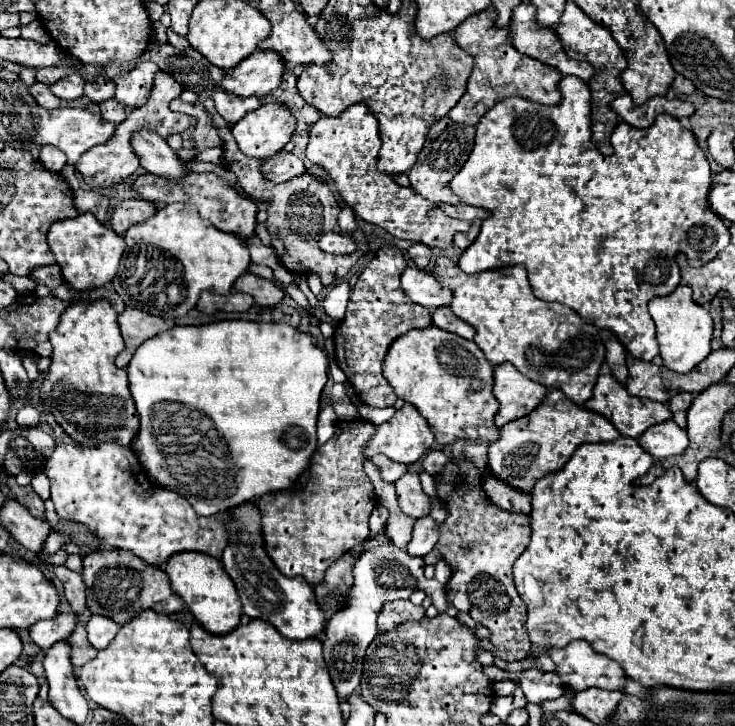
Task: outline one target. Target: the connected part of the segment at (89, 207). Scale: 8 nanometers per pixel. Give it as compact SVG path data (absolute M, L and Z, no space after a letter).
M77 189L75 191L75 207L79 213L93 213L99 219L99 223L107 221L109 199L103 197L99 191Z

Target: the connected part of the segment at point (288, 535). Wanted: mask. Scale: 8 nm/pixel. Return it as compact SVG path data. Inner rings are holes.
M357 419L357 421L339 421L335 425L335 435L321 445L309 467L309 477L305 481L305 487L301 493L267 493L257 497L253 503L261 511L261 533L265 539L265 549L269 551L269 557L273 559L275 567L287 575L287 577L303 577L309 585L321 583L325 577L327 567L337 561L343 553L347 553L353 545L365 541L369 537L369 515L377 505L373 485L369 477L363 471L363 447L369 441L369 435L373 435L375 425Z

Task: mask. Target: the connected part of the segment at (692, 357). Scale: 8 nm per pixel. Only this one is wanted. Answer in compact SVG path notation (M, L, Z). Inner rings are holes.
M679 285L673 293L651 299L649 313L657 325L657 341L661 347L663 365L667 369L677 371L677 373L689 373L711 353L713 319L705 307L693 303L689 287Z

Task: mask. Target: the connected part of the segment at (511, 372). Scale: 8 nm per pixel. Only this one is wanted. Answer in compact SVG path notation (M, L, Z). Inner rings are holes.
M503 363L501 367L495 367L493 393L501 405L495 425L503 427L509 421L529 415L545 399L547 389L525 379L511 363Z

